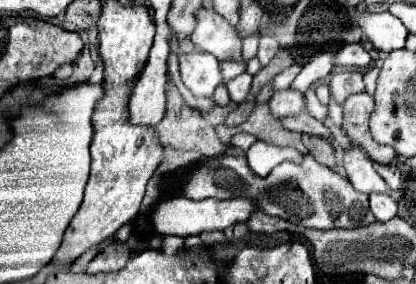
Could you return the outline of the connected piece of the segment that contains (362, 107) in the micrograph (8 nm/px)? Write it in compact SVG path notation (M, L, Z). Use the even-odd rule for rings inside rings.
M358 93L358 95L348 97L342 107L344 107L344 125L342 127L354 143L358 143L372 159L396 157L394 149L382 147L380 143L376 143L372 139L368 119L374 109L374 99L368 93Z

